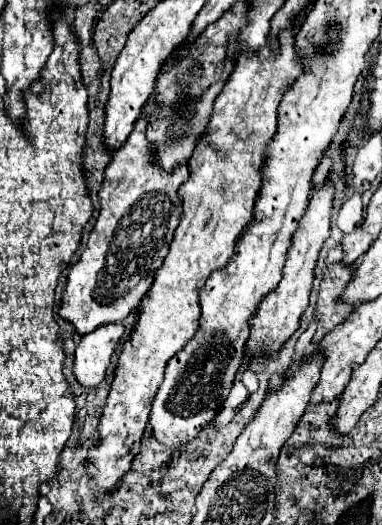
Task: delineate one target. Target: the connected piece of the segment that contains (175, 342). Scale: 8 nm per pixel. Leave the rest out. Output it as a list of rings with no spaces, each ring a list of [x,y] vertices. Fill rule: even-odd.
[[[296,22],[288,32],[280,36],[280,54],[272,54],[270,48],[264,46],[258,50],[258,54],[242,54],[236,60],[234,72],[230,74],[218,98],[214,100],[208,128],[202,134],[202,138],[196,142],[194,154],[190,158],[190,178],[180,188],[180,198],[184,206],[182,220],[174,232],[170,252],[166,254],[162,266],[158,268],[158,276],[154,278],[150,292],[144,296],[140,304],[136,328],[132,336],[124,342],[124,348],[118,356],[118,366],[114,372],[110,394],[98,424],[100,442],[96,448],[88,452],[88,462],[92,462],[98,468],[98,474],[94,476],[94,482],[92,482],[92,490],[96,496],[116,488],[120,476],[124,476],[130,470],[132,458],[140,452],[140,440],[150,416],[152,400],[164,378],[166,362],[174,356],[174,352],[182,350],[182,344],[186,344],[186,340],[190,340],[190,336],[194,336],[198,328],[198,318],[200,318],[198,290],[204,286],[204,282],[214,270],[222,268],[234,256],[238,236],[252,220],[252,210],[262,188],[262,168],[266,162],[266,148],[276,134],[276,110],[284,92],[288,90],[288,84],[292,86],[296,76],[300,74],[298,52],[294,50],[296,28],[300,28],[300,22]]]

